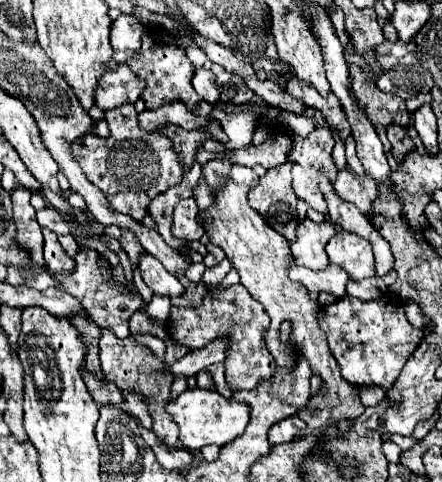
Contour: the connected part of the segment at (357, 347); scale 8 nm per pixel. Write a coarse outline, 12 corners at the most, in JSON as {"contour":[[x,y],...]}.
{"contour":[[397,294],[319,310],[343,378],[389,390],[421,342]]}

